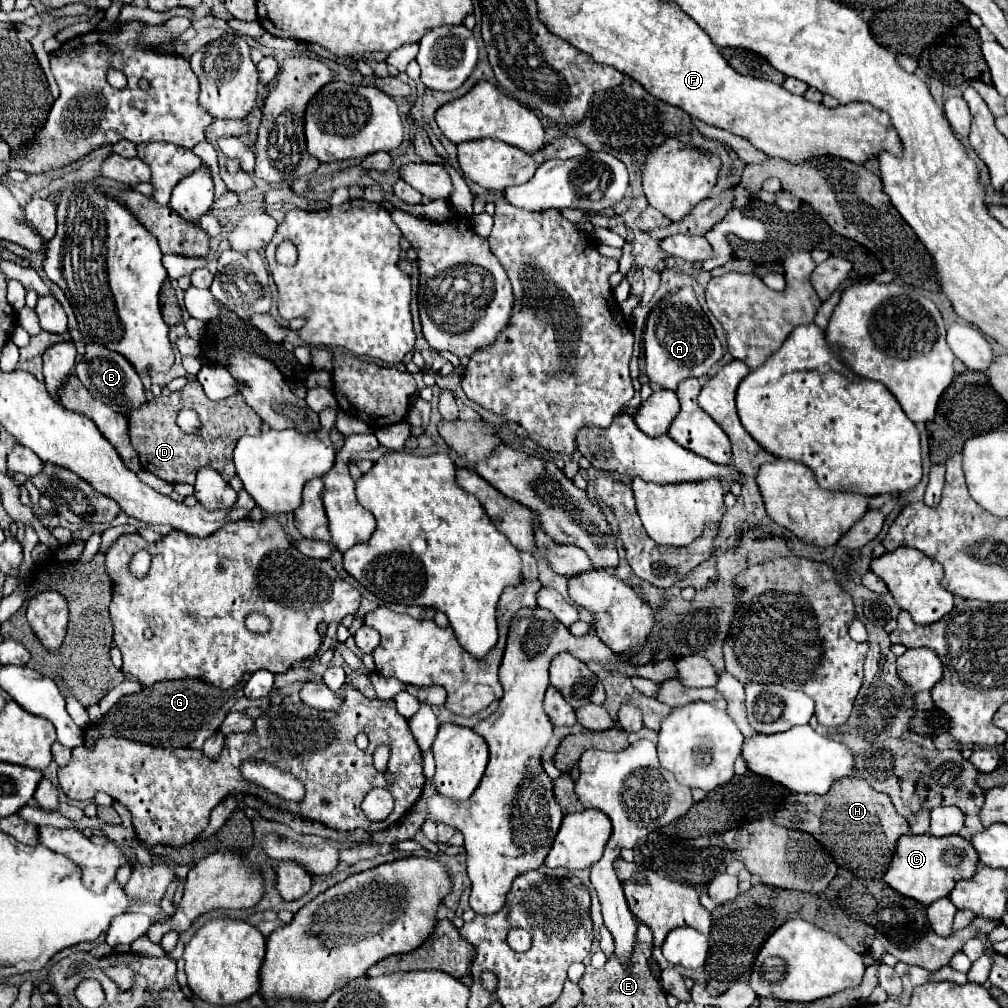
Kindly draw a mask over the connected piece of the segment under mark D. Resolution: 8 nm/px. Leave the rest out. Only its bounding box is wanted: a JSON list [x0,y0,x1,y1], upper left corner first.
[128,380,262,484]

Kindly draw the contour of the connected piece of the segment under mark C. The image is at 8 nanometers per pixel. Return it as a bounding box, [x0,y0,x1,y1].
[884,834,978,906]

